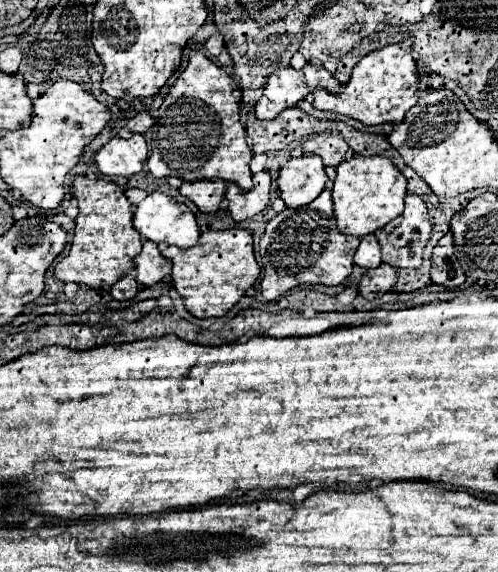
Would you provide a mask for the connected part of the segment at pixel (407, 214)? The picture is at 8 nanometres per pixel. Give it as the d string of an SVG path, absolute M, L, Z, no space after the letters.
M407 194L403 214L399 214L395 220L391 220L387 226L383 226L383 230L375 232L375 236L381 244L381 256L383 256L385 264L399 266L399 268L419 268L423 248L431 236L431 222L427 216L427 206L423 204L421 196Z

